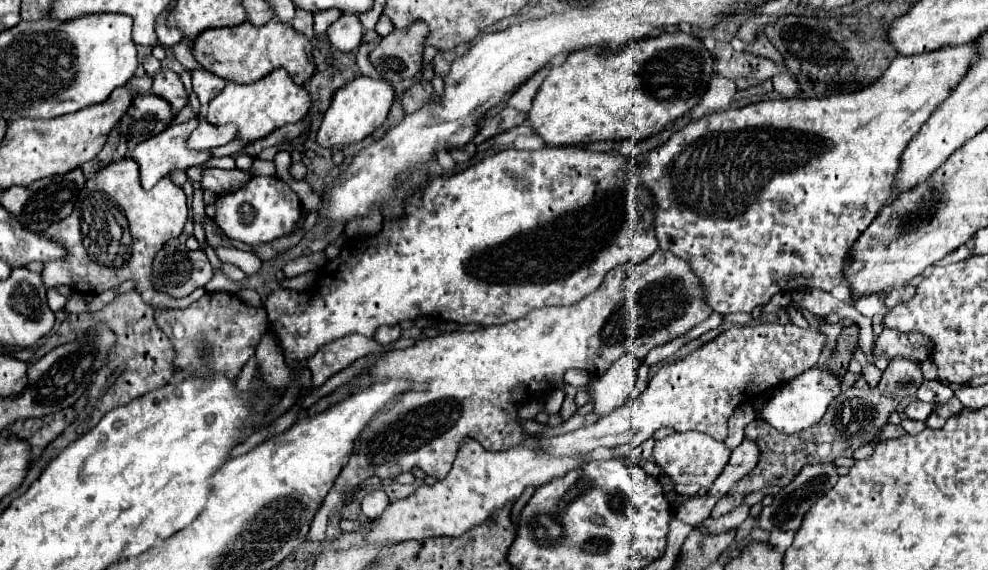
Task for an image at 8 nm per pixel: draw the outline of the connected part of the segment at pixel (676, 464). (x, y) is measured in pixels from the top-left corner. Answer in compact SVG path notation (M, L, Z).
M685 431L685 433L673 433L661 441L655 443L653 457L655 463L675 481L675 483L699 483L701 487L711 487L713 481L721 475L725 465L729 463L731 449L723 441L715 441L713 437L707 437L705 433L697 431Z

